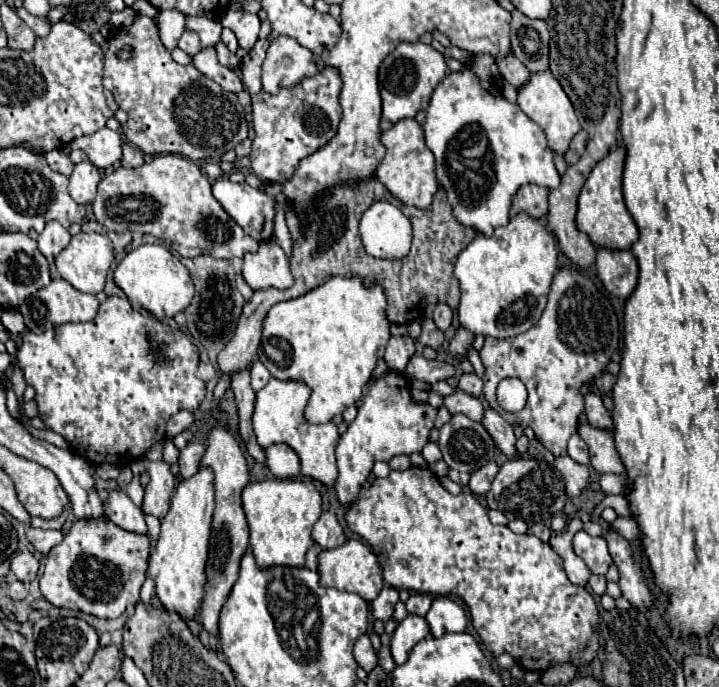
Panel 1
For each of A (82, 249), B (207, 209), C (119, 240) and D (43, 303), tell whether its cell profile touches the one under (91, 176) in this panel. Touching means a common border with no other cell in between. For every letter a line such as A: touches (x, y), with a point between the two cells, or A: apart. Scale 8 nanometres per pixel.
A: apart
B: touches (96, 190)
C: apart
D: apart

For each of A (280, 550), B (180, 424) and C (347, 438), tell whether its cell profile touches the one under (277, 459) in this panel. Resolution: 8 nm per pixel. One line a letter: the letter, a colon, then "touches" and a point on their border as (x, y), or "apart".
A: touches (288, 477)
B: apart
C: apart

